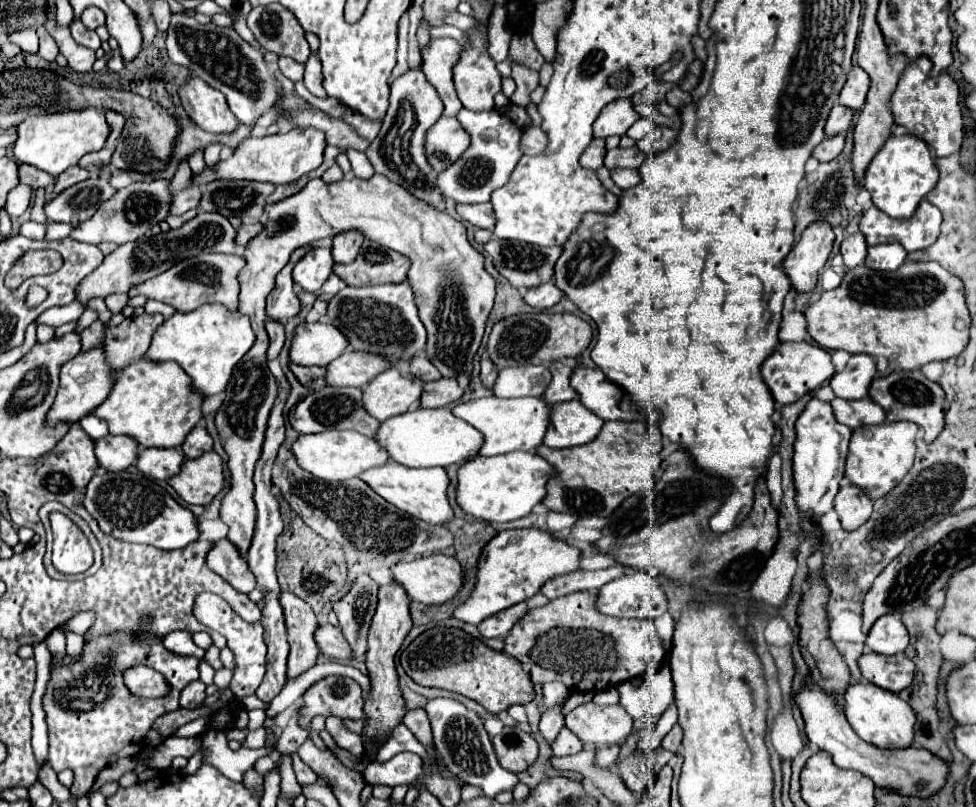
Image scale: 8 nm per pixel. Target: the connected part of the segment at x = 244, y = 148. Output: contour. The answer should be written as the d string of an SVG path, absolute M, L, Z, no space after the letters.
M291 129L289 133L277 133L269 137L247 137L243 139L229 159L219 161L215 167L205 167L199 175L191 177L191 183L201 187L217 179L247 179L247 181L267 181L273 185L287 185L317 169L323 161L325 133L319 129Z

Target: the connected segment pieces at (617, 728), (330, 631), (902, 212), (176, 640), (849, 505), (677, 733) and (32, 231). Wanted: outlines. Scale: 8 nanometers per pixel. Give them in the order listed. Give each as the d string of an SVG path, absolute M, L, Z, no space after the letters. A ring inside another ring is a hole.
M583 703L565 715L565 725L585 743L625 743L633 729L633 717L621 705Z
M329 623L319 625L319 629L315 633L315 641L317 641L321 653L329 655L331 659L337 659L337 661L353 661L355 659L351 647L345 641L339 627L333 627Z
M913 135L903 137L889 137L887 143L881 147L881 151L873 157L871 165L867 167L863 187L869 191L873 205L887 213L893 219L909 219L917 211L921 199L933 191L937 185L939 173L933 163L931 151L927 143Z
M175 631L171 633L169 637L163 639L163 647L171 653L177 653L177 655L195 655L197 659L203 659L205 657L205 651L199 649L193 639L191 639L191 633L185 633L185 631Z
M853 483L845 485L839 489L837 497L835 497L835 511L841 519L843 529L857 529L861 527L873 509L873 501L867 499L867 495L857 489Z
M673 725L673 729L663 737L663 743L661 743L661 745L663 745L665 749L677 753L677 751L679 751L679 745L681 745L681 737L683 737L681 727L679 727L679 725Z
M27 221L21 225L21 235L29 237L29 239L43 239L45 237L45 229L47 225L45 223L35 223L35 221Z

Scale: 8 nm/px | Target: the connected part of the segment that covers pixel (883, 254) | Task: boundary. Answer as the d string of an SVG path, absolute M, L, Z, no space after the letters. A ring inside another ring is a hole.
M887 243L887 245L869 247L865 265L877 271L897 271L897 267L903 265L905 257L907 257L907 251L899 243Z

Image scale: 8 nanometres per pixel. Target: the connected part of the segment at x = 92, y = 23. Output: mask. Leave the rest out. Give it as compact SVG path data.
M91 7L91 9L85 9L85 11L83 11L81 21L85 23L85 27L87 27L87 29L97 29L99 25L103 25L103 23L105 23L105 13L103 13L101 9Z

